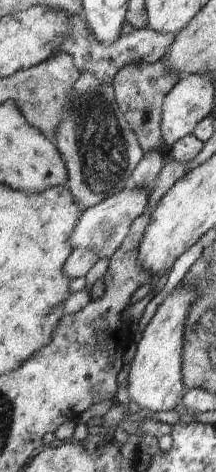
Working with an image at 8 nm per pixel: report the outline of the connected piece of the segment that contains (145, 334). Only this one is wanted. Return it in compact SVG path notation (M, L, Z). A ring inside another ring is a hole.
M181 282L167 293L153 316L145 325L139 341L136 343L135 354L129 364L127 377L127 393L129 401L134 401L139 409L149 411L169 411L181 402L186 389L181 379L183 326L190 306L196 298L196 291Z

